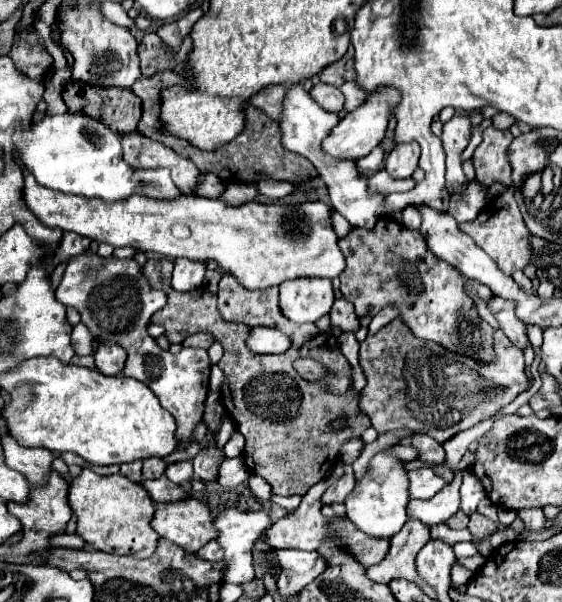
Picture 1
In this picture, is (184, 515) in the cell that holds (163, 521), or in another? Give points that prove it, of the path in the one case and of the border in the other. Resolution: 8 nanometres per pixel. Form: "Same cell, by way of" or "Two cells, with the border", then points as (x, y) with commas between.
Same cell, by way of (177, 520)

